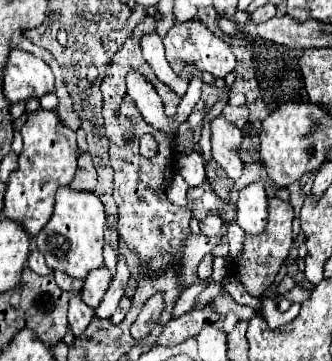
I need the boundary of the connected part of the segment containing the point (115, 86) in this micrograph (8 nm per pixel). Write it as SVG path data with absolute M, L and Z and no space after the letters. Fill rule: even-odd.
M146 16L134 30L134 34L126 40L122 50L114 56L108 76L104 78L100 90L104 98L104 134L110 140L110 162L114 168L114 200L118 204L118 234L120 240L132 248L142 260L152 258L158 252L178 252L182 248L182 240L186 238L190 230L190 210L178 208L166 198L166 186L174 176L174 154L172 146L174 140L164 136L162 132L154 130L150 124L144 122L140 110L136 108L134 100L126 92L126 74L130 68L138 70L154 88L158 88L158 94L164 102L164 110L168 116L176 114L176 106L180 104L180 98L166 88L158 78L154 78L154 70L150 70L148 62L142 58L140 40L142 34L156 32L156 20ZM142 134L152 134L158 142L158 154L156 158L144 158L138 152L138 140Z

